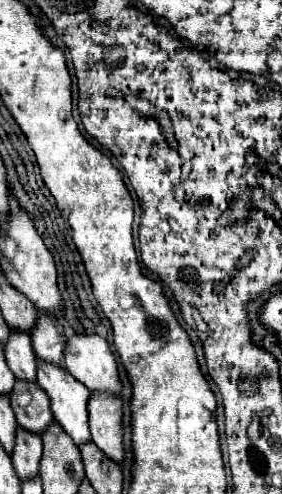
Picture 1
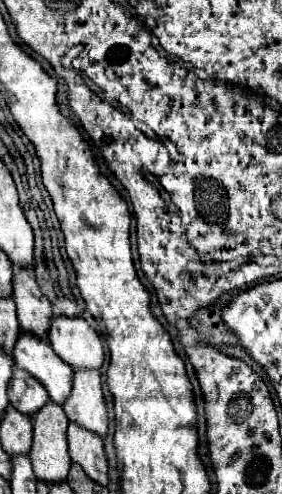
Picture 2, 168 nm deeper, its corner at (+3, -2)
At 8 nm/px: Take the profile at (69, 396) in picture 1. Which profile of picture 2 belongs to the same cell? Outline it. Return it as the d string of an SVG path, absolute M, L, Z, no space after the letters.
M20 330L12 354L18 368L34 374L34 378L38 378L44 384L52 402L62 404L66 400L66 394L70 394L72 370L52 350L48 340L28 330Z

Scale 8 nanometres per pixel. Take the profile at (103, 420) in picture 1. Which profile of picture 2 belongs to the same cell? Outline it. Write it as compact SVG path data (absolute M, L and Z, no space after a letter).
M74 370L72 392L64 402L64 412L78 426L94 430L100 436L106 434L108 414L98 370Z

